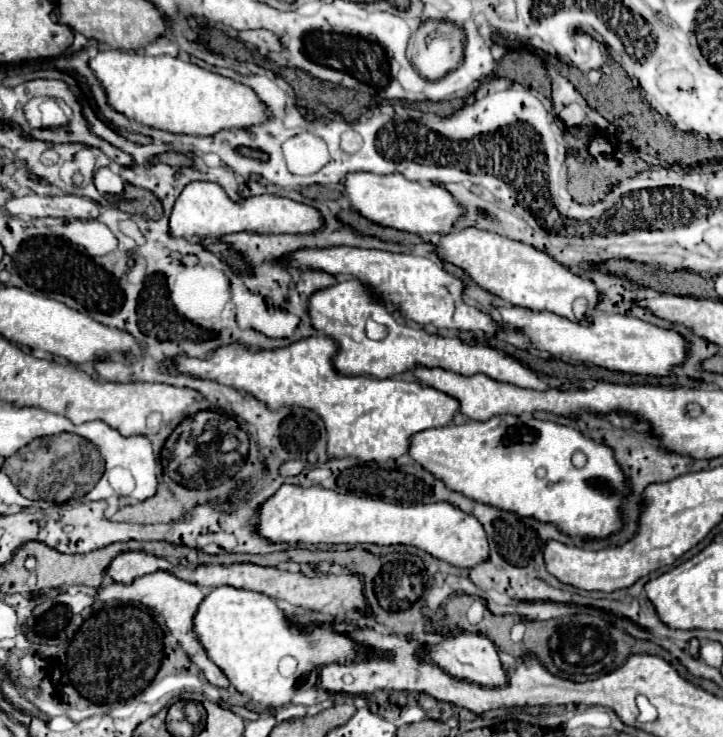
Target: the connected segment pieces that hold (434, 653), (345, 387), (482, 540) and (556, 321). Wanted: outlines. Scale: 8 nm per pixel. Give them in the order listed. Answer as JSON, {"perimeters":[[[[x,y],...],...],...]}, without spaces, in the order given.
{"perimeters":[[[[455,632],[453,636],[449,636],[443,642],[425,644],[425,652],[433,664],[441,666],[453,678],[477,682],[481,686],[503,686],[505,684],[505,670],[503,670],[503,664],[495,652],[495,646],[491,640],[487,640],[481,634]]],[[[311,336],[275,352],[251,352],[241,344],[231,344],[231,348],[215,350],[215,356],[207,356],[207,360],[191,360],[181,356],[173,370],[235,386],[257,400],[263,400],[269,408],[291,404],[315,410],[327,426],[329,460],[397,460],[409,452],[413,434],[447,426],[459,412],[459,402],[453,396],[419,382],[405,382],[399,378],[379,380],[373,376],[343,376],[333,366],[337,350],[335,340],[329,336]]],[[[283,484],[275,496],[271,496],[259,508],[259,534],[271,542],[305,542],[305,544],[407,544],[421,548],[433,554],[439,560],[445,560],[459,568],[471,568],[483,560],[487,560],[487,536],[481,522],[473,514],[465,514],[451,502],[433,502],[433,504],[417,504],[417,506],[397,506],[391,502],[363,498],[355,494],[339,494],[335,490],[325,490],[321,486],[295,486]]],[[[499,306],[499,314],[505,326],[521,332],[541,352],[550,353],[552,359],[564,356],[573,363],[591,362],[607,370],[645,376],[667,376],[673,368],[683,366],[687,360],[685,336],[625,314],[597,314],[591,318],[591,326],[581,326],[563,316],[551,312],[533,312],[527,308]]]]}

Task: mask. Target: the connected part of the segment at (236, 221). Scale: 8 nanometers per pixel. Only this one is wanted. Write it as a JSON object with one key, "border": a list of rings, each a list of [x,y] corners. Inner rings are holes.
{"border":[[[191,182],[185,186],[177,198],[171,218],[169,234],[175,238],[193,238],[193,236],[225,236],[231,232],[249,232],[249,234],[315,234],[325,228],[325,218],[313,206],[275,196],[261,194],[245,198],[243,202],[233,202],[225,190],[215,182]]]}

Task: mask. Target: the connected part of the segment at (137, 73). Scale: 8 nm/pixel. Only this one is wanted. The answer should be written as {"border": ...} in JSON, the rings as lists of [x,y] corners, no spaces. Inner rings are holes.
{"border":[[[103,50],[89,60],[89,66],[101,80],[109,104],[117,112],[123,112],[125,116],[151,128],[169,130],[173,134],[213,136],[221,130],[251,128],[271,118],[267,106],[249,86],[237,84],[175,56]]]}

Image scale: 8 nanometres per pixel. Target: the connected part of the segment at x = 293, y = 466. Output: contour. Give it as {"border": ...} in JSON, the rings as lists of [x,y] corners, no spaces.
{"border":[[[289,460],[289,462],[285,462],[283,466],[281,466],[281,474],[283,476],[297,476],[299,472],[303,472],[305,468],[311,468],[311,464],[309,462],[301,462],[301,460]]]}

